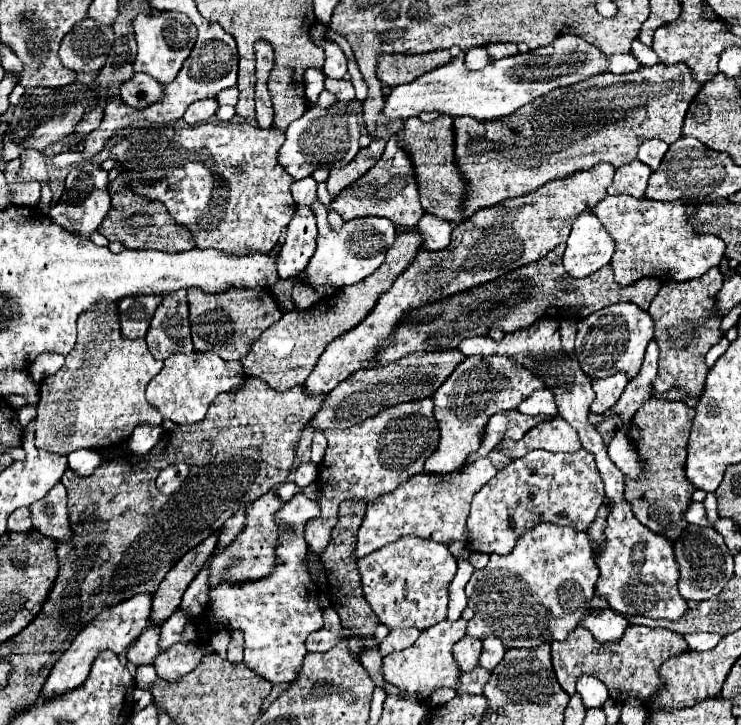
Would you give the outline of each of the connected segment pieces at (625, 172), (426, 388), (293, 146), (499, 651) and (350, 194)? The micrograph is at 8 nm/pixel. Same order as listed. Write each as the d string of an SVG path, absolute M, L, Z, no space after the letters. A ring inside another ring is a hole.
M634 159L632 163L616 169L614 181L612 181L612 185L608 185L606 191L608 191L608 195L626 193L626 195L642 199L644 191L648 187L648 177L650 175L652 175L652 169L644 163L640 163L638 159Z
M458 349L440 353L410 353L408 357L392 361L388 365L358 369L326 395L324 405L310 421L310 425L316 429L348 429L392 405L432 397L432 393L446 381L446 377L462 359L464 355Z
M336 103L330 109L310 107L300 119L288 125L286 141L278 153L278 161L294 179L308 177L318 167L328 167L328 169L344 167L360 151L358 137L360 137L360 127L356 123L356 115L350 111L346 103Z
M486 637L482 643L484 643L484 647L482 647L482 655L480 655L480 665L484 669L492 671L502 661L506 647L502 645L502 641L498 637Z
M396 133L388 139L386 151L380 157L380 161L364 177L360 177L348 189L338 193L330 205L334 211L338 211L342 215L344 221L350 221L354 217L376 215L376 217L386 217L400 227L414 227L418 223L424 209L420 205L416 173L414 173L410 155L402 147L398 147Z

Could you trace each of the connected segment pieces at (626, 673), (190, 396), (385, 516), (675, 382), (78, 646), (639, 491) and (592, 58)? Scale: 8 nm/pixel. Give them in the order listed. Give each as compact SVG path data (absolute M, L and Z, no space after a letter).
M628 625L624 637L620 641L612 641L608 645L598 643L592 633L584 627L576 627L564 641L552 641L552 665L558 677L558 683L568 695L574 695L576 679L584 673L600 679L614 701L622 703L628 697L636 697L640 701L648 701L656 691L660 691L664 681L660 679L660 665L676 655L688 651L688 643L682 635L672 633L668 629L650 629L642 625Z
M194 351L190 355L172 355L164 361L164 367L146 387L146 399L160 415L176 425L192 425L204 419L208 407L218 397L218 393L230 393L244 385L248 375L242 369L240 361L224 361L220 355L208 351Z
M478 459L462 469L448 475L440 473L420 473L410 477L404 485L396 487L392 493L380 497L380 501L368 503L362 527L358 529L354 559L362 559L368 553L396 541L402 535L418 535L424 539L434 539L438 543L448 543L454 539L466 541L466 519L474 493L484 487L498 471L492 467L490 459Z
M712 267L708 273L704 273L704 277L664 283L652 299L648 311L656 323L654 339L660 347L660 367L654 381L654 391L666 393L670 389L680 389L690 397L700 397L708 371L704 357L710 347L722 339L722 317L716 317L716 293L722 289L722 283L724 273L720 267Z
M140 593L136 597L130 597L128 601L122 601L110 609L106 609L104 613L100 613L88 627L84 627L76 639L72 641L70 649L62 653L60 661L56 661L56 665L52 667L52 673L48 675L48 681L42 687L42 699L54 699L58 695L70 693L72 689L80 687L92 667L92 661L96 659L96 655L104 649L114 651L116 655L120 655L122 651L126 651L134 639L150 625L150 609L152 609L152 595L150 593Z
M652 397L646 401L638 413L634 415L636 425L642 429L642 439L636 443L640 457L646 461L646 475L638 481L626 479L624 497L630 503L636 519L644 523L658 535L676 541L680 533L686 529L686 521L682 519L684 509L690 503L690 497L696 487L684 475L686 461L686 443L690 435L690 425L694 419L694 409L682 401L664 401Z
M560 35L546 47L490 61L480 71L468 71L462 59L464 55L458 55L448 65L438 67L432 73L424 73L412 83L394 87L384 101L382 113L392 121L404 121L420 115L422 111L436 111L450 117L468 115L478 121L494 121L508 117L508 113L516 113L516 109L528 101L534 101L536 97L542 97L544 93L550 93L552 89L568 87L608 71L608 55L600 53L596 45L578 35Z

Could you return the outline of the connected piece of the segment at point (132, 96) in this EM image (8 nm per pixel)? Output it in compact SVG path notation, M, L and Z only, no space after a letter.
M136 73L128 83L120 87L122 101L134 109L146 109L148 105L160 101L164 97L162 85L144 73Z

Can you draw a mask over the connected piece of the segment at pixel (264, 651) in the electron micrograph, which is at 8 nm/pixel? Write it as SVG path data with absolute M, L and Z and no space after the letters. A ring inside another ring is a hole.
M296 493L288 503L284 503L284 507L276 513L276 521L280 521L280 527L292 527L294 531L290 535L282 535L276 555L276 569L258 581L252 583L242 583L242 585L220 585L216 589L210 589L210 603L208 603L208 611L204 615L202 621L196 621L196 625L200 627L200 637L206 639L206 627L208 625L218 625L218 629L242 629L246 639L244 639L244 661L250 669L254 669L256 673L260 673L264 679L268 679L270 683L290 683L296 679L296 671L302 665L302 659L306 655L306 647L304 641L312 631L322 629L322 609L318 605L318 595L314 591L314 583L306 565L306 555L308 555L308 545L304 541L304 533L302 527L306 521L316 518L320 515L320 505L316 501L310 501L306 495Z

